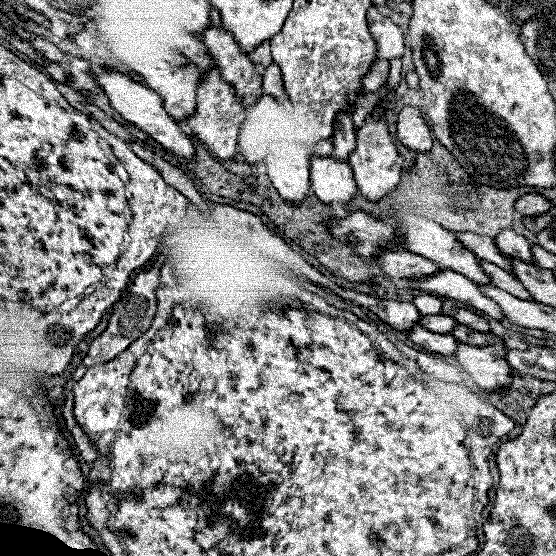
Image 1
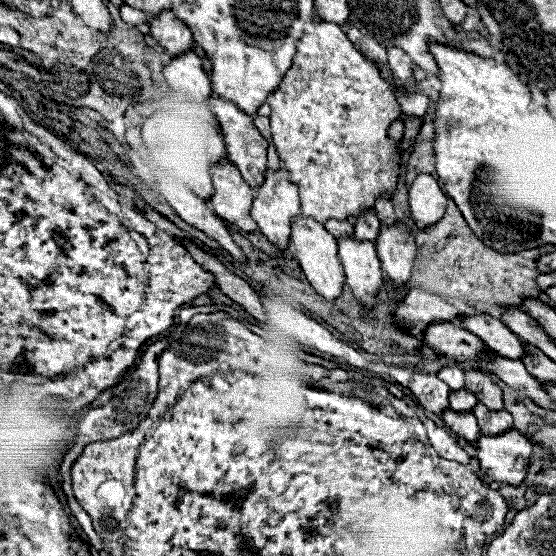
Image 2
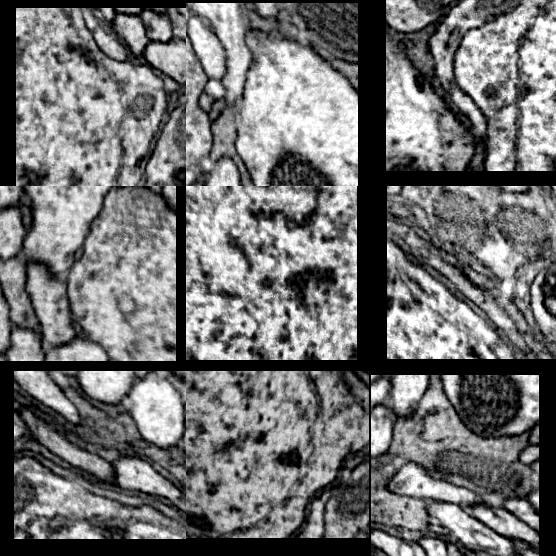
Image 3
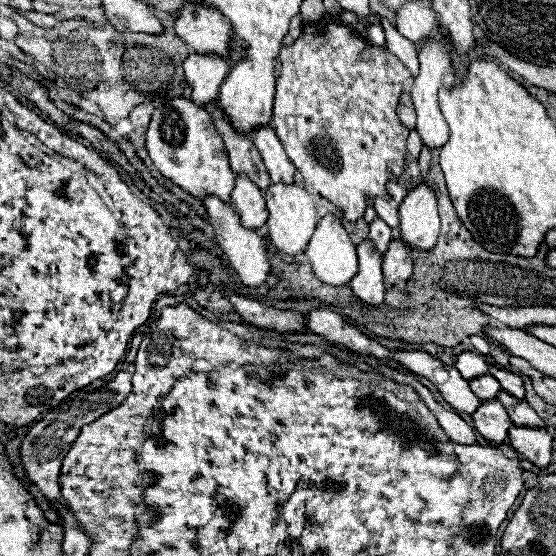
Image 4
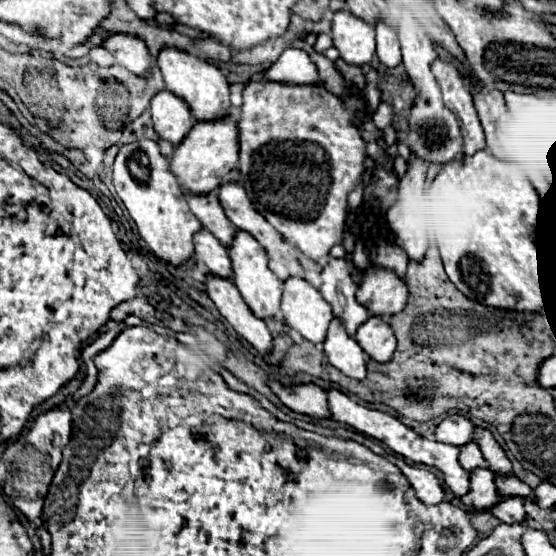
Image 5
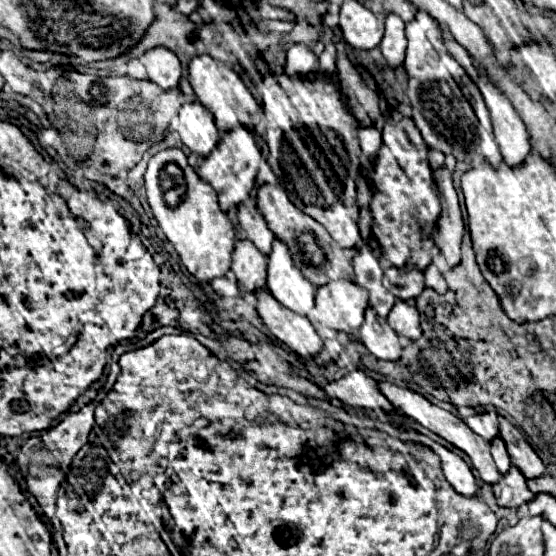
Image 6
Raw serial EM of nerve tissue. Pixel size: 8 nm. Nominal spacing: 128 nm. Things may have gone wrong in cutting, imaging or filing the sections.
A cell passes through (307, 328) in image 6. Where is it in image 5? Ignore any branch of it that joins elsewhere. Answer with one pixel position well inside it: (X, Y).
(224, 294)

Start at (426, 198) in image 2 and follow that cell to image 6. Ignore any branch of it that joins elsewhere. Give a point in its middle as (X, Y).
(407, 286)

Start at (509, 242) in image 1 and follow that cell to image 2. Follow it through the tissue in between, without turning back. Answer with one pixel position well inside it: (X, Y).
(547, 316)

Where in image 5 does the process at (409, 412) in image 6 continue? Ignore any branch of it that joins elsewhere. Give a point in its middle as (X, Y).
(376, 424)

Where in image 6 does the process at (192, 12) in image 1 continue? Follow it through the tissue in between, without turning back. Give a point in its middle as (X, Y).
(197, 130)

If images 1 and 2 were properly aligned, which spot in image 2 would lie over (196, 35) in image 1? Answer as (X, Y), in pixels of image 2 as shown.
(193, 84)

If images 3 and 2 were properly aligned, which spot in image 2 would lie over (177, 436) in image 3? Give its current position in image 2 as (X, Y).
(349, 303)

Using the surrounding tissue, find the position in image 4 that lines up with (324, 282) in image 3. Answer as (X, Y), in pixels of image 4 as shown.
(332, 483)

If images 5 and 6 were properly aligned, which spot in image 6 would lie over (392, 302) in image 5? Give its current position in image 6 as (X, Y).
(418, 273)

